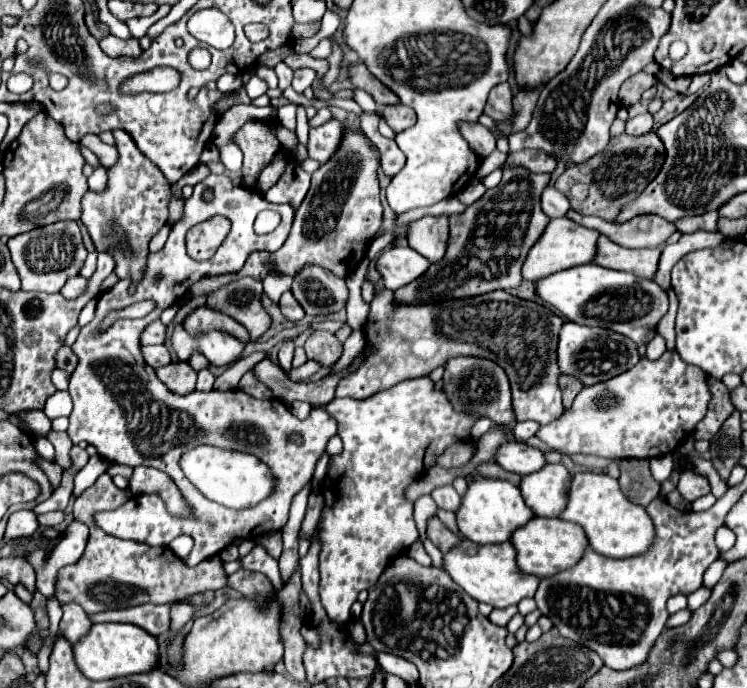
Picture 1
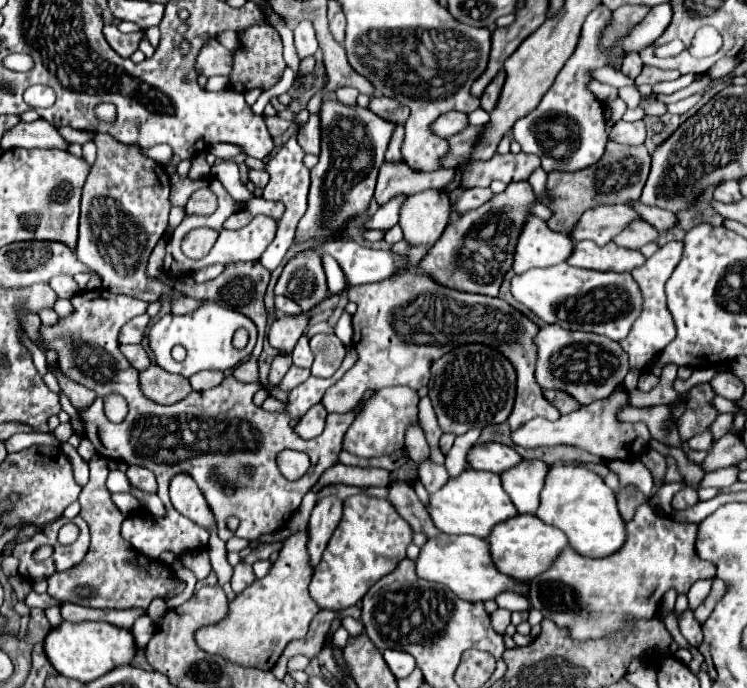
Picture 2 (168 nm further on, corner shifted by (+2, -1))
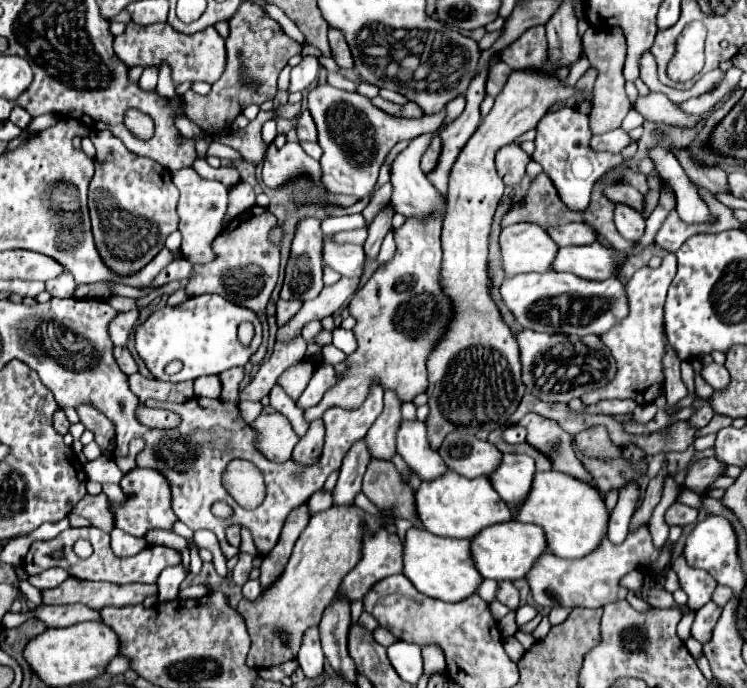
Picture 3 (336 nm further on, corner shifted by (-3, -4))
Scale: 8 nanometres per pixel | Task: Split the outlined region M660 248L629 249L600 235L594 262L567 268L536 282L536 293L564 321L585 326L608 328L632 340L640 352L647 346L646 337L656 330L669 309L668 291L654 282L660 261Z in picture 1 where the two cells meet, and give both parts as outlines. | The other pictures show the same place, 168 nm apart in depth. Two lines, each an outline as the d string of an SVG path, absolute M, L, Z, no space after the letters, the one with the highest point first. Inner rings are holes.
M600 235L597 243L597 256L595 264L610 268L611 270L621 270L630 272L638 279L652 280L660 261L660 248L629 249L618 246L606 236Z
M594 262L541 277L536 282L536 293L564 321L618 332L637 344L640 352L647 346L646 337L657 329L669 309L668 291L653 279L638 279L630 272L603 268Z

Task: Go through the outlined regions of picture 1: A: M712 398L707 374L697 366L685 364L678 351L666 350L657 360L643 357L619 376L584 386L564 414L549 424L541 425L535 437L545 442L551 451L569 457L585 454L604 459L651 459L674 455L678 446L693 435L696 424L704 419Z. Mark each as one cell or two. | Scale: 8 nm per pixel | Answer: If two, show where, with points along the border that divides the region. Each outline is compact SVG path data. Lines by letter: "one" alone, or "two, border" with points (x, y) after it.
A: one

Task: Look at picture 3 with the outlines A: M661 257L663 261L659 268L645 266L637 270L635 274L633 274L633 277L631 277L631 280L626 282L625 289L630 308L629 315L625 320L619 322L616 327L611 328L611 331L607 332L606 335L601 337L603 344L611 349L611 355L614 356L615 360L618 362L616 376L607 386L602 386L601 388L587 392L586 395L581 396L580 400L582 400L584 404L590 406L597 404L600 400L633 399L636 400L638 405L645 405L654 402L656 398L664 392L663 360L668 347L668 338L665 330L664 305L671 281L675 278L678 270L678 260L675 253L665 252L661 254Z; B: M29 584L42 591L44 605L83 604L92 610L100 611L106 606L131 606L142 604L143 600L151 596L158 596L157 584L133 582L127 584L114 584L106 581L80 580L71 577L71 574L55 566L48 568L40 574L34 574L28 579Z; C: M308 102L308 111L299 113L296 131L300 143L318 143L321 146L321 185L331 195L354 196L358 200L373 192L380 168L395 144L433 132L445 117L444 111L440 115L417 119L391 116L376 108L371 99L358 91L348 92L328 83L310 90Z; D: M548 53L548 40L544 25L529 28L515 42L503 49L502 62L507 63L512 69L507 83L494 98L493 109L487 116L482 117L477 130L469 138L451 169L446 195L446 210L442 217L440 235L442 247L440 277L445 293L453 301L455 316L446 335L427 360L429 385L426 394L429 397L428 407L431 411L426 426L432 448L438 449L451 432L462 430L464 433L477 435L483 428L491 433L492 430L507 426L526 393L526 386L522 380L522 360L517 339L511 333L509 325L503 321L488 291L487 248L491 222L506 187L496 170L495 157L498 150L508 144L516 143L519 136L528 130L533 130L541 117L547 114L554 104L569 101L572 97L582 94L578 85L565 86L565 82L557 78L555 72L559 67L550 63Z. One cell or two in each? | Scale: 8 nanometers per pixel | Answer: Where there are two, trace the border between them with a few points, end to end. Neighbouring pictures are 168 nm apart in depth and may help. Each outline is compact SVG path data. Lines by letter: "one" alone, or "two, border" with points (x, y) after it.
A: one
B: two, border (72, 577), (68, 577), (51, 589), (41, 590)
C: two, border (307, 111), (316, 125), (318, 142)
D: two, border (548, 57), (545, 60), (546, 65), (543, 67), (531, 66), (529, 68), (512, 70)

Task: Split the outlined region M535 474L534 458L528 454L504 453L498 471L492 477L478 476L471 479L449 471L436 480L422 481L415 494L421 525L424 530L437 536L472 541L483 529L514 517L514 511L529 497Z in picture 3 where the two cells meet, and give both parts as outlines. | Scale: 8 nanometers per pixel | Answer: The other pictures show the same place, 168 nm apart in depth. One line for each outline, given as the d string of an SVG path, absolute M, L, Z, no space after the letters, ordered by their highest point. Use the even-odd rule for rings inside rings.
M504 453L498 471L490 480L501 499L515 511L529 497L535 474L534 458L528 454Z
M452 471L433 481L422 481L419 489L416 490L415 502L424 530L437 536L470 541L483 529L507 522L515 515L514 510L497 493L490 477L478 476L471 479Z

